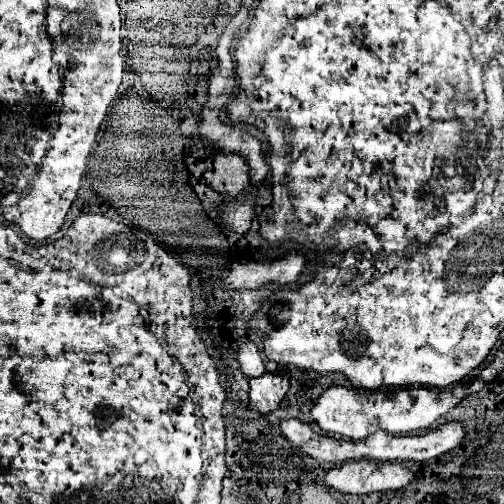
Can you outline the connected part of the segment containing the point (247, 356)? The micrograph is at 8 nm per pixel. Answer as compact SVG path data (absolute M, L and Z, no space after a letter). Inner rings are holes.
M245 342L239 346L239 350L235 352L235 360L239 362L241 372L247 378L259 378L265 374L265 366L263 366L263 358L261 352L257 348L257 344L253 342Z

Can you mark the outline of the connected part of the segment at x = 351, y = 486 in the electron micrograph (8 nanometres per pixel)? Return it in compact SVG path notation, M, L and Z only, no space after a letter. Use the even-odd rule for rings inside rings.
M359 460L359 462L345 462L341 466L327 470L323 484L345 494L371 494L375 490L385 492L403 488L413 478L415 474L399 464Z

